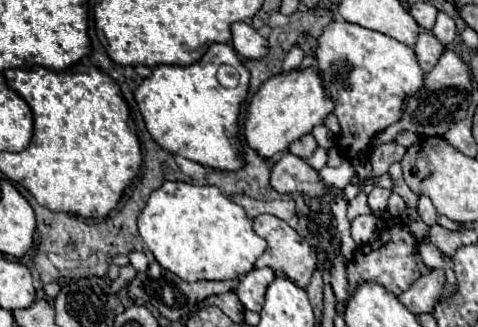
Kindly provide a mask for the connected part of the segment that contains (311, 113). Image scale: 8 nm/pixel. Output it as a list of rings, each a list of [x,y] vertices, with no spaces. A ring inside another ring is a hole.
[[[307,68],[307,70],[291,70],[289,74],[277,74],[273,78],[269,78],[259,90],[257,94],[251,98],[251,102],[247,104],[247,114],[245,114],[245,140],[247,146],[253,148],[261,158],[273,158],[277,152],[287,150],[291,142],[295,142],[297,138],[309,134],[315,126],[323,124],[325,116],[333,110],[333,102],[329,102],[329,98],[325,98],[325,90],[321,86],[321,78],[317,74],[317,70]]]

